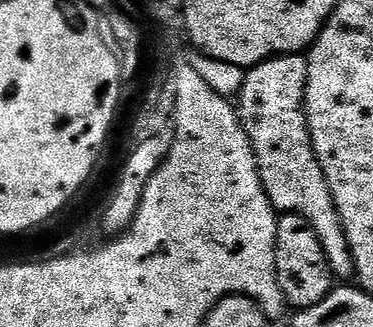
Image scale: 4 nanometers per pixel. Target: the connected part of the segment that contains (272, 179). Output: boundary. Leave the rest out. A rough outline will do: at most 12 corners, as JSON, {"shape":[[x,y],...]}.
{"shape":[[300,55],[244,73],[240,123],[278,213],[338,281],[353,255],[305,119]]}

